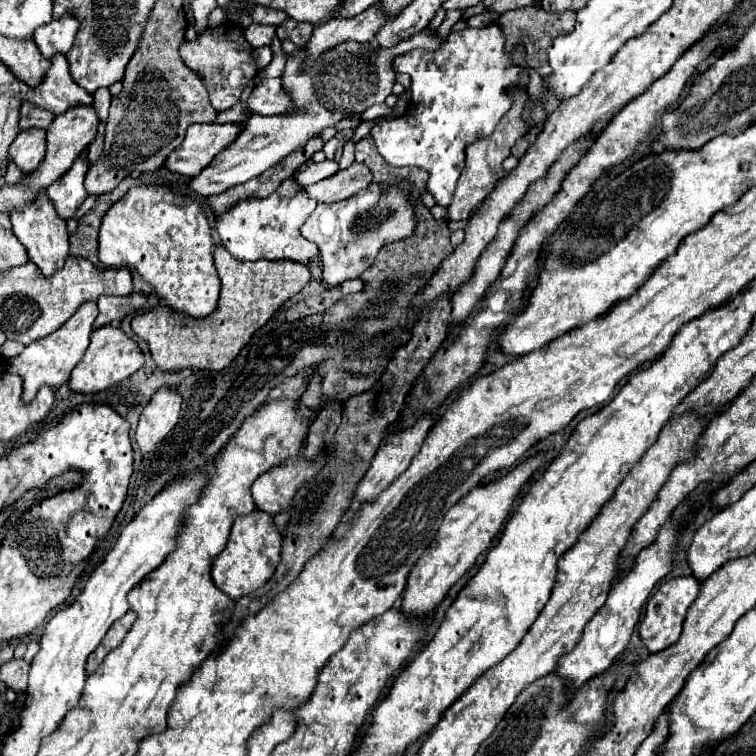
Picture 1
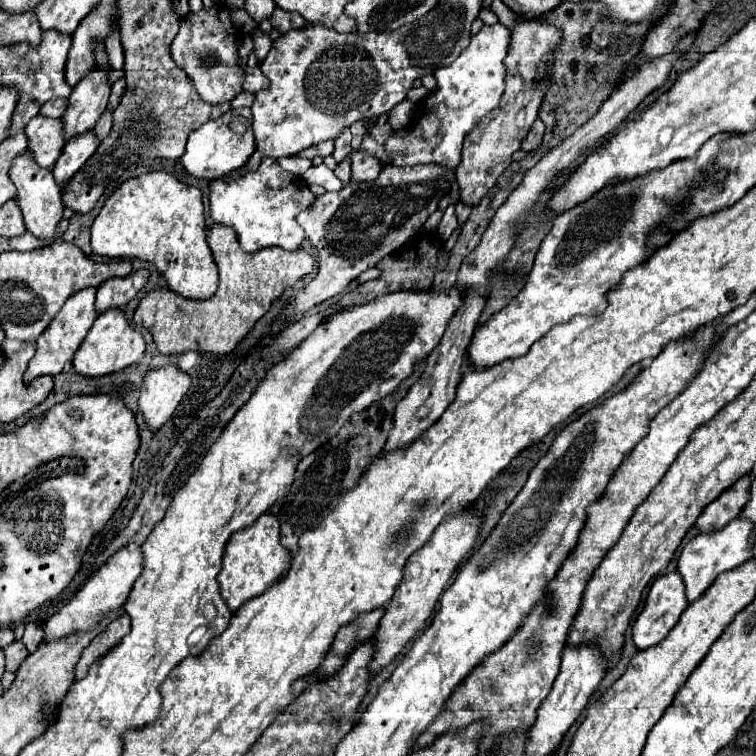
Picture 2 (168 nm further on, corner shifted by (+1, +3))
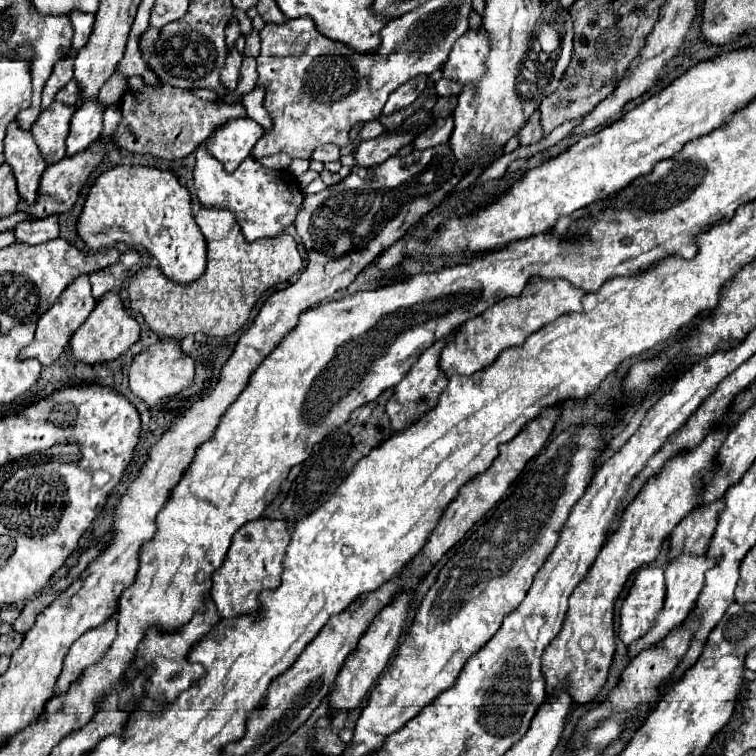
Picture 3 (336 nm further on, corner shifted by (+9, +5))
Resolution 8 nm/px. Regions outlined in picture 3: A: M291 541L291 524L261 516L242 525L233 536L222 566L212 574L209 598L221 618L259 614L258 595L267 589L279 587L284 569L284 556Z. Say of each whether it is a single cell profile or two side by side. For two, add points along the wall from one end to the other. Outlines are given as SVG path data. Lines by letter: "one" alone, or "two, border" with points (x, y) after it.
A: one

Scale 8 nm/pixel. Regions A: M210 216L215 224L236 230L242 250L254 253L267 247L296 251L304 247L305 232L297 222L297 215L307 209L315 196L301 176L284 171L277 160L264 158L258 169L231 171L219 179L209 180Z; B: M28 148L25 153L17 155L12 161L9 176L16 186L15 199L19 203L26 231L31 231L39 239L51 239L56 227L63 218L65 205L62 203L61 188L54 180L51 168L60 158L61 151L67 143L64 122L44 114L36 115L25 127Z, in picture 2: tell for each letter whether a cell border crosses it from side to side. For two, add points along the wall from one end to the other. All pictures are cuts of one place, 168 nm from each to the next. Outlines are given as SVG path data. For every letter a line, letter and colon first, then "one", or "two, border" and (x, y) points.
A: one
B: two, border (28, 149), (32, 157), (42, 167), (50, 168)

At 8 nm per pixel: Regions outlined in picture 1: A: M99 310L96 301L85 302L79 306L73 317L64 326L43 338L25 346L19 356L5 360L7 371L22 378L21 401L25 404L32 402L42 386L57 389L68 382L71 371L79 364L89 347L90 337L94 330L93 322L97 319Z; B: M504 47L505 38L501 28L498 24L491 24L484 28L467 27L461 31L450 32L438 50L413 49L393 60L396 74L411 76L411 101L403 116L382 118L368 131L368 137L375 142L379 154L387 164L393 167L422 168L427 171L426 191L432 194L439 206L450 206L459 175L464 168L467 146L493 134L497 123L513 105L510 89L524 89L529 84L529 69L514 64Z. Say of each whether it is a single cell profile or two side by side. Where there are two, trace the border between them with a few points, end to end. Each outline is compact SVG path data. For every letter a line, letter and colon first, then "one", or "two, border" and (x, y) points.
A: one
B: one

